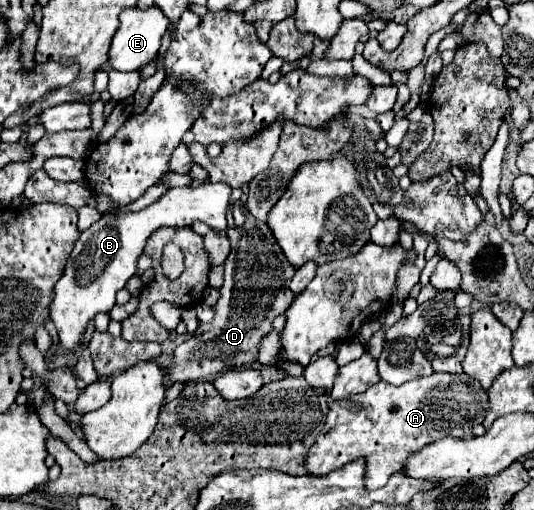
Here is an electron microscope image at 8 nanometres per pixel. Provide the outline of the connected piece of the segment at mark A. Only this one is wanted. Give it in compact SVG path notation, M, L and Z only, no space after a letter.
M432 373L430 377L414 379L400 387L380 381L364 393L332 401L326 425L308 451L306 467L310 475L326 475L364 457L368 465L366 487L380 489L390 475L404 469L410 455L426 445L444 437L468 439L472 429L482 425L488 411L488 391L466 373Z

